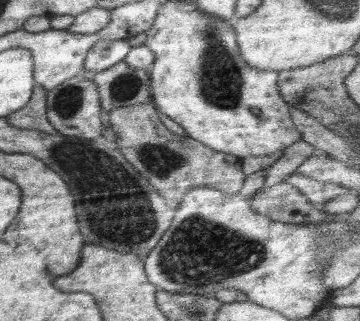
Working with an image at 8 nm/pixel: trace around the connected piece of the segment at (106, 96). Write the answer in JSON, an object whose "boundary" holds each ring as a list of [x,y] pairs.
{"boundary":[[[122,60],[102,72],[97,72],[93,81],[98,88],[99,102],[104,112],[151,102],[148,71],[130,68]]]}

